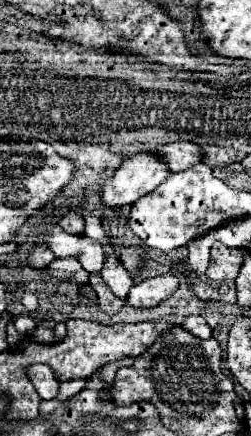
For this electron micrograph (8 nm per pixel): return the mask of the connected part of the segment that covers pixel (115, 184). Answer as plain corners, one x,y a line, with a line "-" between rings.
139,151
127,157
117,173
103,185
101,199
107,207
133,205
139,197
157,189
171,175
167,161
155,151

